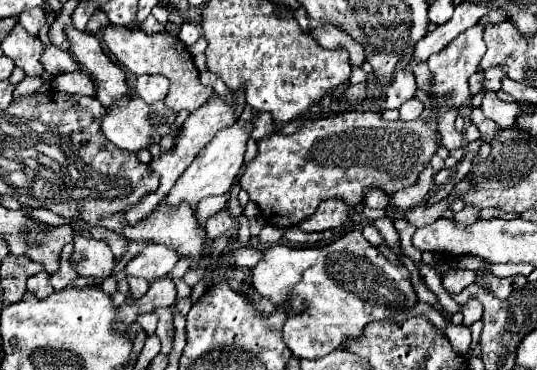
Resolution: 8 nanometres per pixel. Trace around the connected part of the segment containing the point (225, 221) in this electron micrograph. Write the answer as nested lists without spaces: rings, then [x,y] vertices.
[[[223,209],[223,211],[219,211],[217,215],[209,217],[207,223],[205,223],[205,231],[207,231],[207,237],[209,237],[209,239],[221,237],[221,235],[223,235],[227,229],[231,229],[231,227],[235,227],[235,219],[227,213],[227,209]]]

